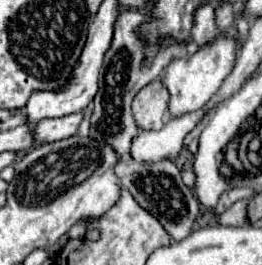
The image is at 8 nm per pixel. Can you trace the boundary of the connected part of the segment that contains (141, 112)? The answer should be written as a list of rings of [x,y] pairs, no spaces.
[[[155,79],[143,87],[133,99],[133,117],[139,129],[161,129],[167,119],[169,91],[163,87],[161,79]]]

